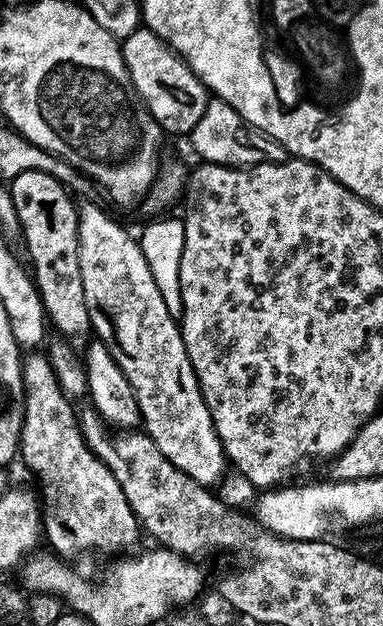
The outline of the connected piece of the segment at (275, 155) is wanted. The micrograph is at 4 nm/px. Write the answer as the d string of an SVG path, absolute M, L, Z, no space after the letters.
M208 99L205 114L201 114L201 122L193 126L189 133L191 148L199 155L198 159L204 164L220 164L226 168L252 168L258 164L279 164L282 160L288 159L289 154L277 143L276 140L258 132L256 128L246 124L229 106L229 102Z

